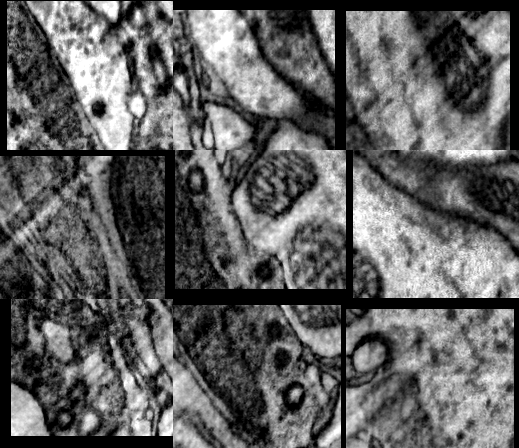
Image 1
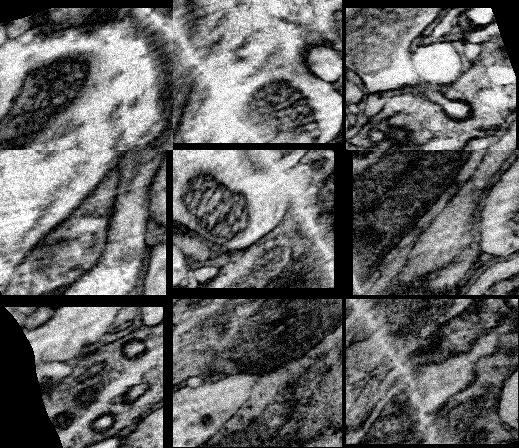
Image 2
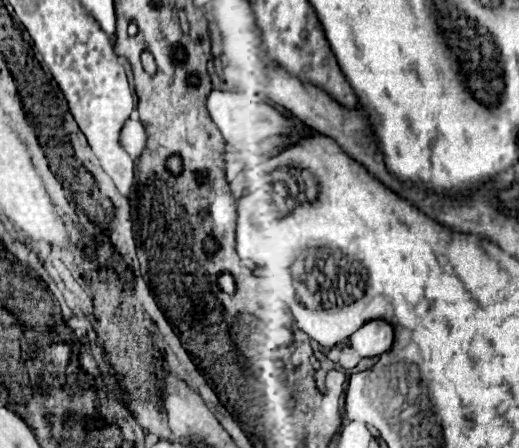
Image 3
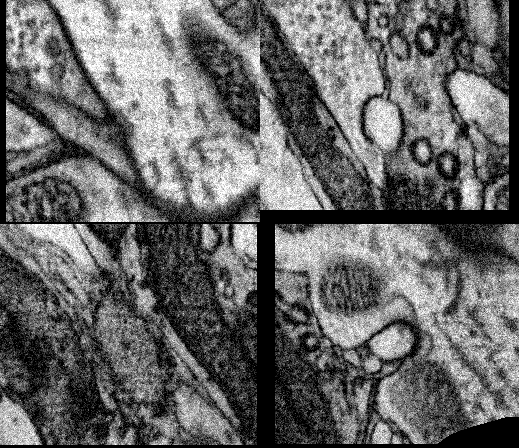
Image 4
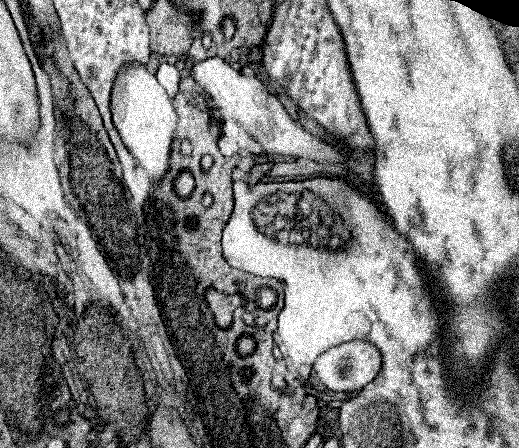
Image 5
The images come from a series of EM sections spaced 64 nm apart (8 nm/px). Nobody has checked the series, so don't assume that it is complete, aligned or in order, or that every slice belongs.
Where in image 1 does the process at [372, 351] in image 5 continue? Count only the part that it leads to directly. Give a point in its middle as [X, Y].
[371, 356]

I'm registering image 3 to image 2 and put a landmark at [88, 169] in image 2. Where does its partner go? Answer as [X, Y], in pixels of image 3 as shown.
[369, 74]

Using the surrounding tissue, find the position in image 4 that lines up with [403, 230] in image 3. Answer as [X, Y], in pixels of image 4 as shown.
[420, 239]

